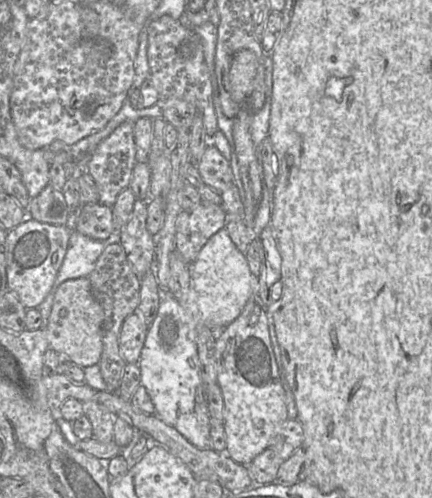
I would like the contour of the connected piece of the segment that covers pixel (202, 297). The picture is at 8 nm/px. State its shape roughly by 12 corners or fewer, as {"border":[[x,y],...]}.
{"border":[[225,227],[162,294],[138,366],[155,415],[211,449],[196,327],[223,330],[259,277]]}

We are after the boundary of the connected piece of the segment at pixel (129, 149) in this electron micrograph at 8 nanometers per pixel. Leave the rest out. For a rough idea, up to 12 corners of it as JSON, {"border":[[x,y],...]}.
{"border":[[122,123],[98,144],[87,171],[98,203],[113,207],[130,186],[134,123]]}

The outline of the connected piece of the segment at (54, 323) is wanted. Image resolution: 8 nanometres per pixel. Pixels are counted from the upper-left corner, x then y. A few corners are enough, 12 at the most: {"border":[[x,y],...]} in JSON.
{"border":[[89,279],[56,290],[44,328],[49,348],[96,365],[104,312]]}

